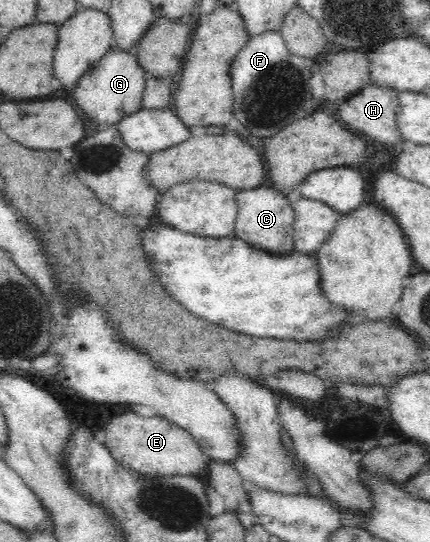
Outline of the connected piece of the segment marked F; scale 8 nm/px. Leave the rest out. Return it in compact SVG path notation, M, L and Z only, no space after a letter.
M267 31L250 37L232 61L234 117L239 120L240 127L251 130L248 134L265 138L275 136L287 124L318 109L309 84L313 60L291 54L279 32Z

